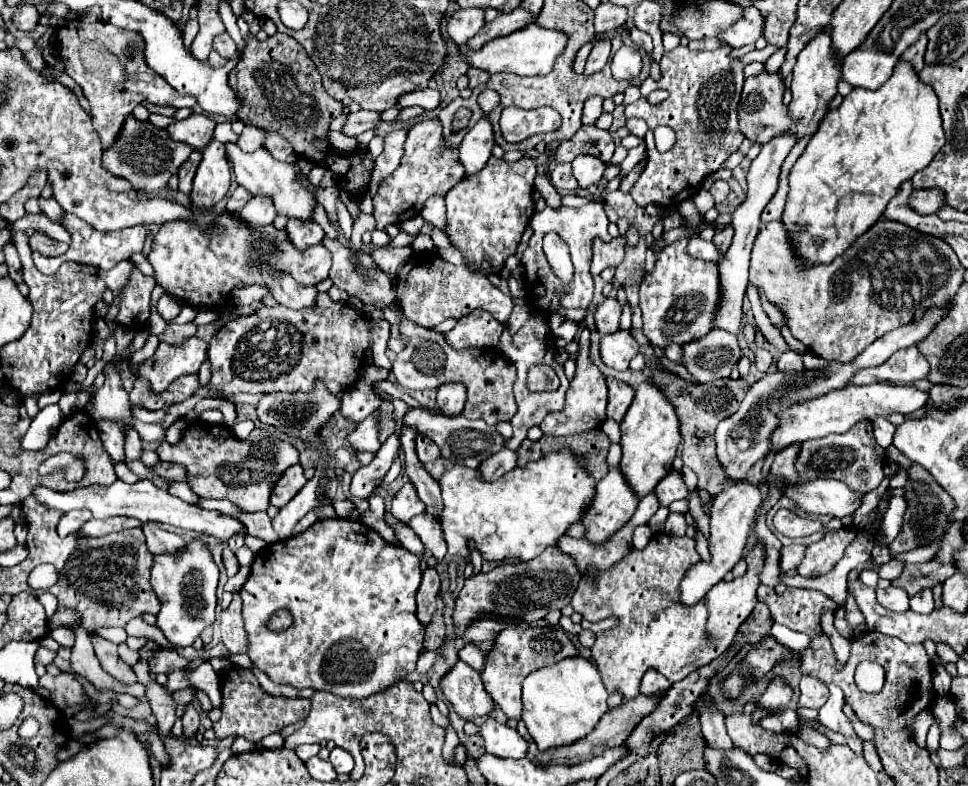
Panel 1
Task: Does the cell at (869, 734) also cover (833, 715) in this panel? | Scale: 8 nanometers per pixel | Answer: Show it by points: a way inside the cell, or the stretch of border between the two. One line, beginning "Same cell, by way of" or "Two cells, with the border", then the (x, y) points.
Two cells, with the border (846, 702), (843, 706), (843, 712), (850, 721), (850, 723), (852, 724), (852, 727), (854, 728), (857, 737)

